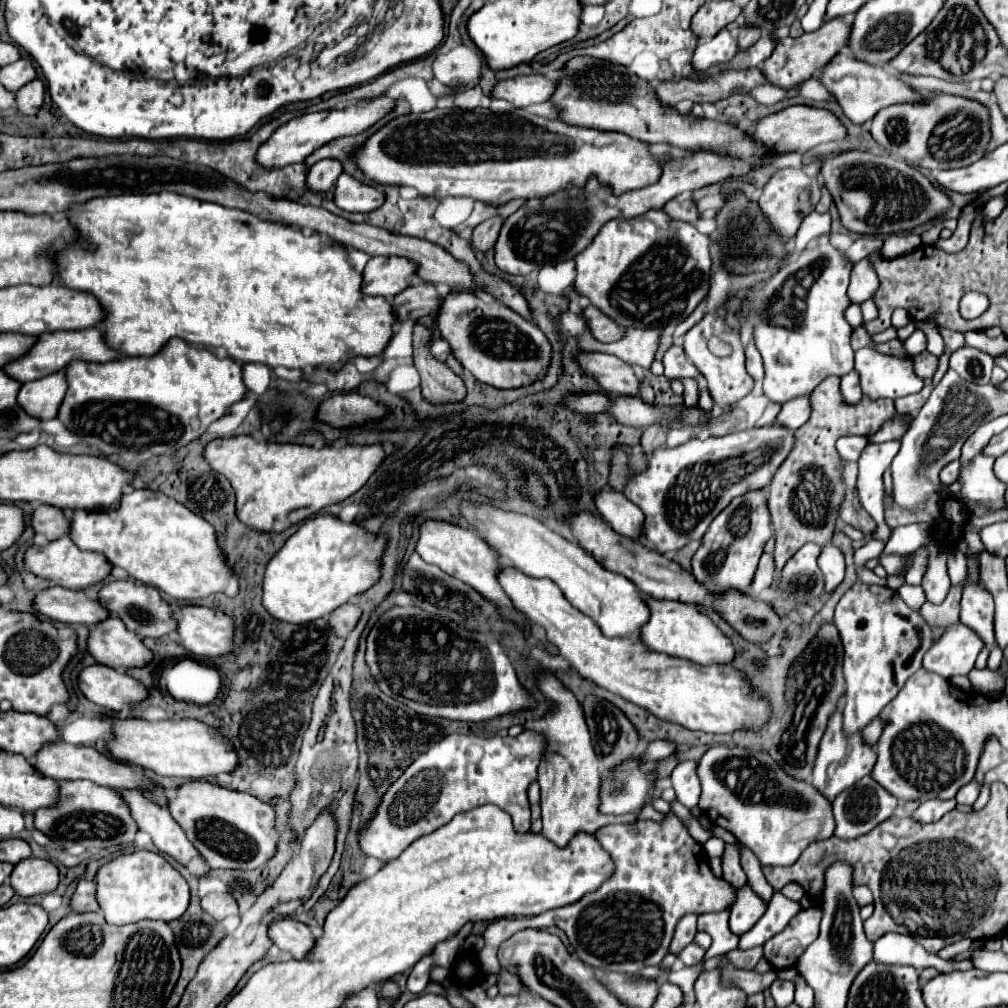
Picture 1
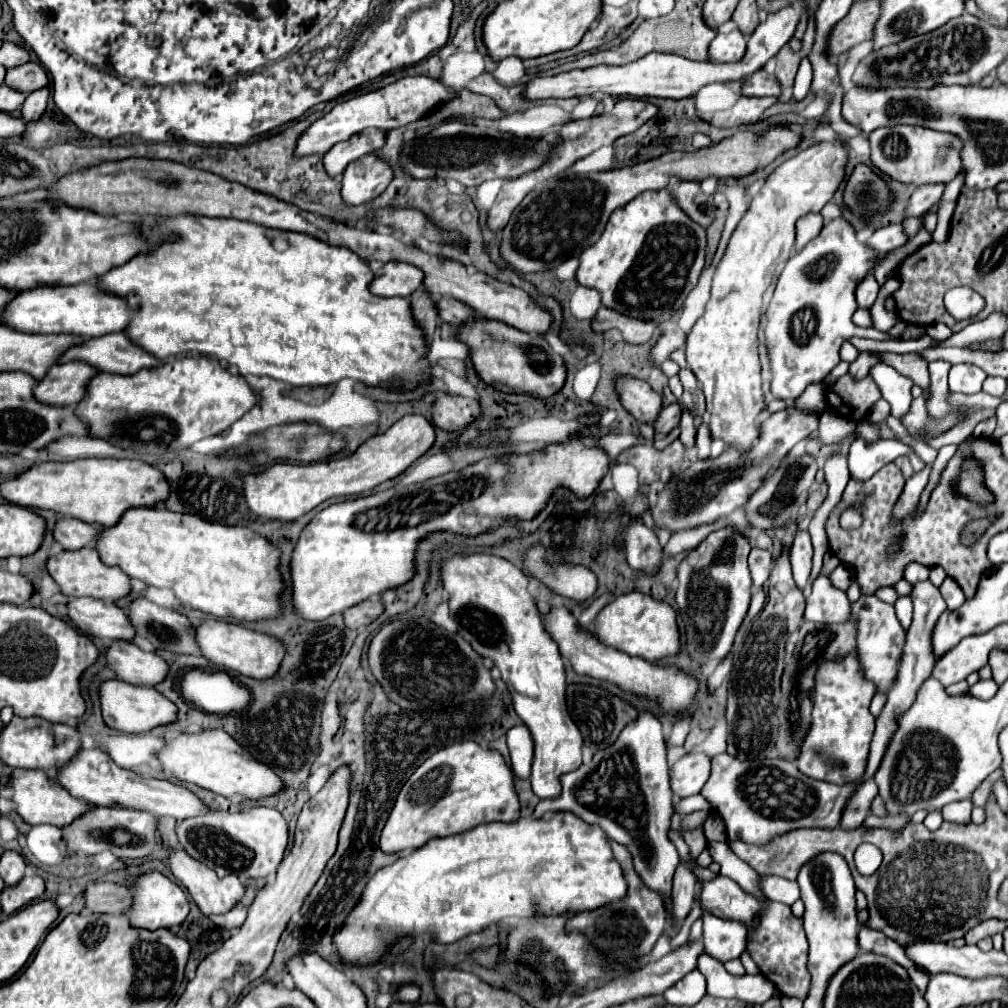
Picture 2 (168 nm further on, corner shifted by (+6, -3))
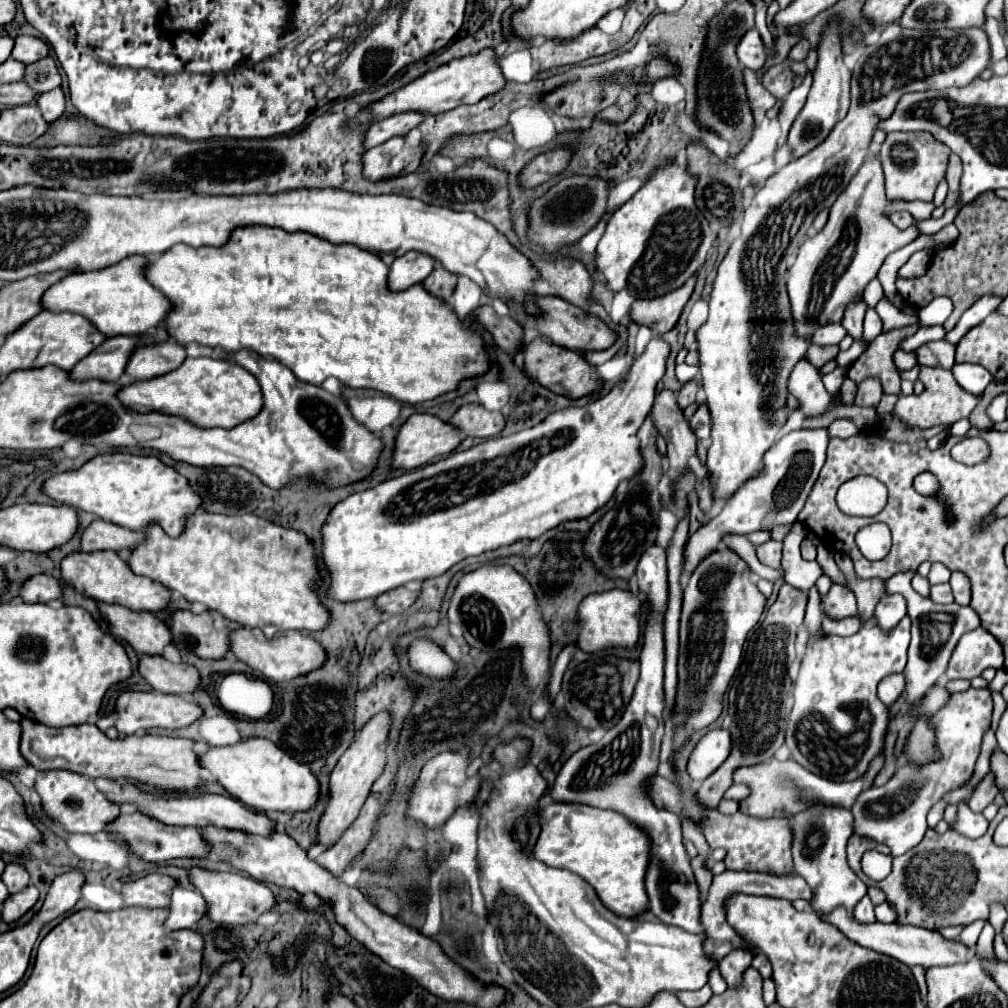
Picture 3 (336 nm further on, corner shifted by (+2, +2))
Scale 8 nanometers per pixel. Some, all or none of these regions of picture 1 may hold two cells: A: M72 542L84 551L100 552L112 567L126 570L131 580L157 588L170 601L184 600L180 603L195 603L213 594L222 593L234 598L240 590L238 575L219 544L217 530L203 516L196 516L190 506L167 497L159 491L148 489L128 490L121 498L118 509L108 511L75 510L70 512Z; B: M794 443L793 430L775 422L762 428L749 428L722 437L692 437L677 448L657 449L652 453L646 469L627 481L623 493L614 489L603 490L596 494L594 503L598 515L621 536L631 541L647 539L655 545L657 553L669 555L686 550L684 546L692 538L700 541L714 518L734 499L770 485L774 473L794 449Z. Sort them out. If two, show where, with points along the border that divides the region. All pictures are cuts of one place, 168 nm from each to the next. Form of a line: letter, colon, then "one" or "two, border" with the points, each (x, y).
A: one
B: two, border (623, 494), (644, 515), (643, 537)

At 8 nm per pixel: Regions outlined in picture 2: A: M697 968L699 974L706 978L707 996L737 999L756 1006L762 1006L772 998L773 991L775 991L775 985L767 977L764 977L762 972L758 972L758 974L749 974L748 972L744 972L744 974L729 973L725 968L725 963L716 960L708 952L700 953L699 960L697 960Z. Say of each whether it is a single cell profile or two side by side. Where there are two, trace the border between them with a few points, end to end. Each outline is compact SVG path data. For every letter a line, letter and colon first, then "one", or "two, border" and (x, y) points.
A: one

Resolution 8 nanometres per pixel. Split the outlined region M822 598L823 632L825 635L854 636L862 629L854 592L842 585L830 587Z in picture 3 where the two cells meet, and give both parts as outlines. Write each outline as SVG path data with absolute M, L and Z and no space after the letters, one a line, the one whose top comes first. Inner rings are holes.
M834 584L821 598L822 612L830 620L842 620L849 617L860 618L856 598L850 588Z
M824 615L822 634L846 638L858 633L862 629L863 624L864 622L862 622L861 618L849 617L842 620L830 620Z

